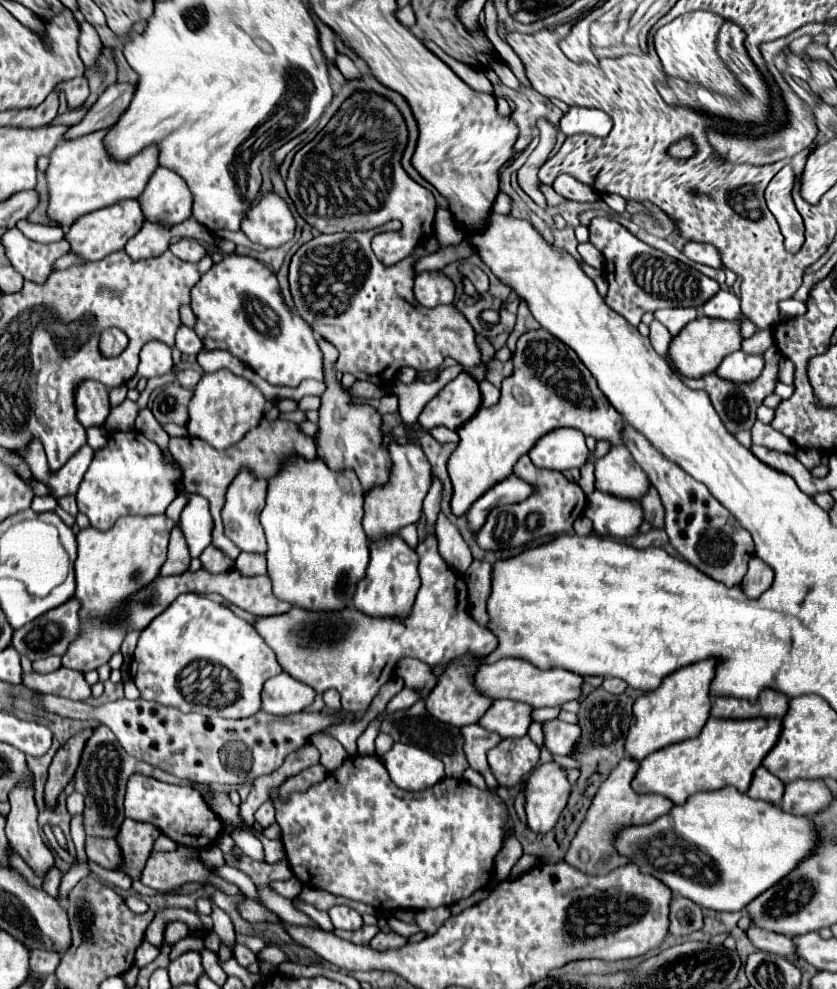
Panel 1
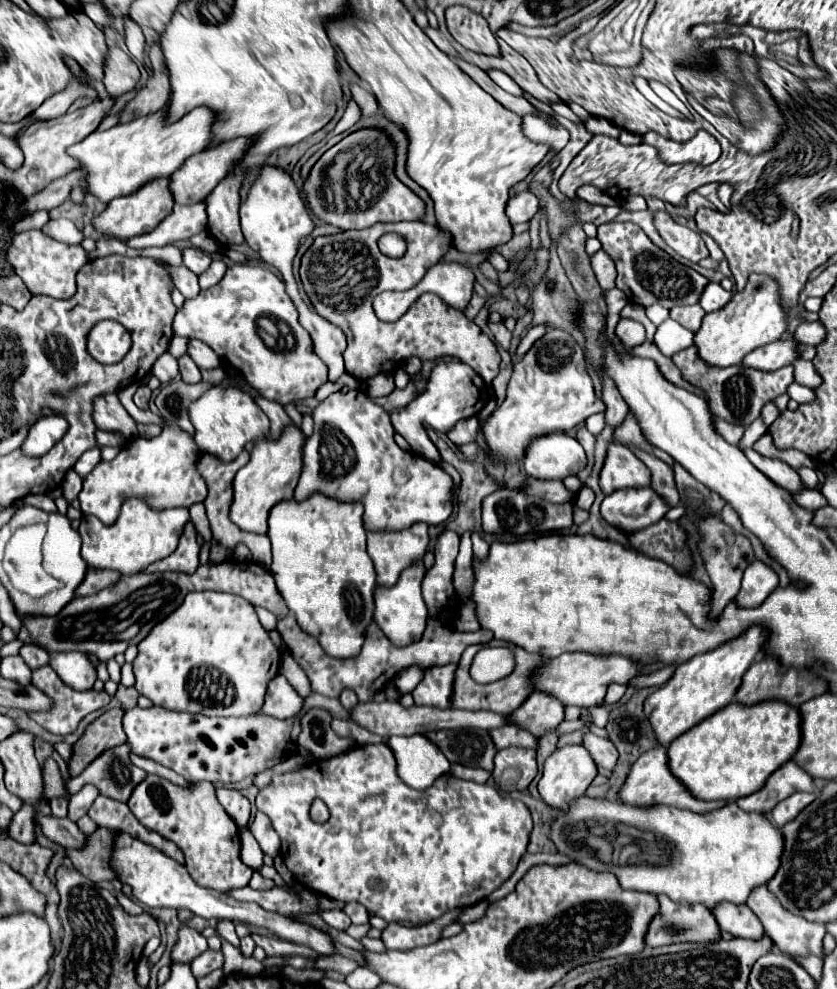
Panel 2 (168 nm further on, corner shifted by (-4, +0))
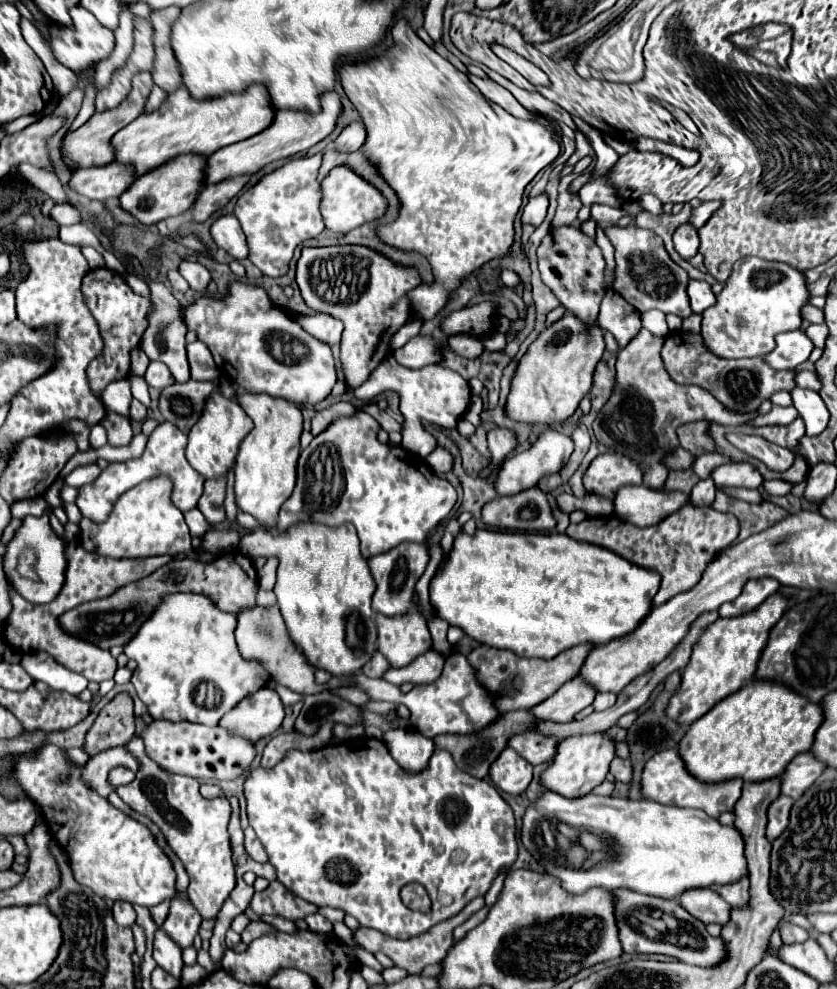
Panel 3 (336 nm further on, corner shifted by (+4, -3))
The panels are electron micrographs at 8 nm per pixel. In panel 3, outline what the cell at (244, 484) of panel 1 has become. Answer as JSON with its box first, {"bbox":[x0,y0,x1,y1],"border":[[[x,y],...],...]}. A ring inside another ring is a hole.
{"bbox":[235,392,303,534],"border":[[[241,392],[237,402],[255,422],[255,428],[239,446],[235,462],[235,504],[241,512],[251,514],[259,526],[271,534],[277,532],[277,512],[289,498],[295,486],[295,468],[299,458],[299,436],[303,430],[303,418],[293,402],[269,398],[267,394]]]}

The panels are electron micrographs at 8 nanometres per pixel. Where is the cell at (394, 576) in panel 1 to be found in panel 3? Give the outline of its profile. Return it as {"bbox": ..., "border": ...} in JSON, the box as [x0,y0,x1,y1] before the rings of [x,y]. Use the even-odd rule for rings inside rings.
{"bbox":[377,610,431,668],"border":[[[411,610],[401,616],[377,616],[377,648],[393,668],[409,664],[431,648],[431,636],[425,618]]]}

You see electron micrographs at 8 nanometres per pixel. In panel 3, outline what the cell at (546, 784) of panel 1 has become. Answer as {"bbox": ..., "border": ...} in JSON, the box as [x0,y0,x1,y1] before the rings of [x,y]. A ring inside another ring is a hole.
{"bbox":[539,734,615,798],"border":[[[583,734],[571,736],[557,744],[557,754],[549,766],[541,772],[539,784],[545,790],[557,792],[565,798],[579,798],[589,794],[597,784],[601,784],[609,772],[609,762],[615,758],[615,744],[611,738],[601,734]]]}

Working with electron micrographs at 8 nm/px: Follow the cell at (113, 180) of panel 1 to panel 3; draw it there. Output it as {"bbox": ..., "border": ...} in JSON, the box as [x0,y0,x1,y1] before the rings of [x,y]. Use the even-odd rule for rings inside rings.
{"bbox":[111,86,273,176],"border":[[[181,86],[177,92],[169,94],[159,110],[135,118],[131,124],[121,128],[111,138],[111,148],[115,152],[115,162],[131,166],[135,176],[141,176],[181,154],[209,156],[221,146],[235,144],[249,138],[269,126],[273,120],[273,108],[263,86],[251,86],[243,96],[225,94],[213,100],[193,100],[189,92]]]}

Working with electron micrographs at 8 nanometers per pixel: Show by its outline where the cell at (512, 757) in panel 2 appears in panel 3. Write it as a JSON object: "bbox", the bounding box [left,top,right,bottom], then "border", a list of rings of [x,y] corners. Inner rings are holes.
{"bbox":[489,748,533,796],"border":[[[505,748],[499,754],[497,762],[493,762],[489,770],[489,778],[495,788],[517,796],[525,792],[525,788],[529,786],[533,778],[533,766],[523,756],[519,756],[515,750]]]}

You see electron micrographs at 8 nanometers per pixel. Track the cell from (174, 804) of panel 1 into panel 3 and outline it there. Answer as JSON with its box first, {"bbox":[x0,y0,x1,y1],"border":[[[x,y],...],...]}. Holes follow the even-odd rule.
{"bbox":[117,736,237,918],"border":[[[137,736],[127,744],[127,748],[131,754],[139,758],[141,768],[135,774],[137,778],[131,784],[117,788],[117,794],[135,812],[155,822],[163,832],[171,850],[181,858],[191,880],[187,894],[191,904],[197,908],[197,912],[203,918],[217,916],[217,912],[221,910],[223,902],[229,898],[237,882],[235,866],[231,858],[231,846],[229,846],[229,832],[227,832],[227,824],[231,816],[229,800],[227,798],[205,800],[199,794],[197,780],[161,770],[153,760],[145,756],[143,742]]]}

